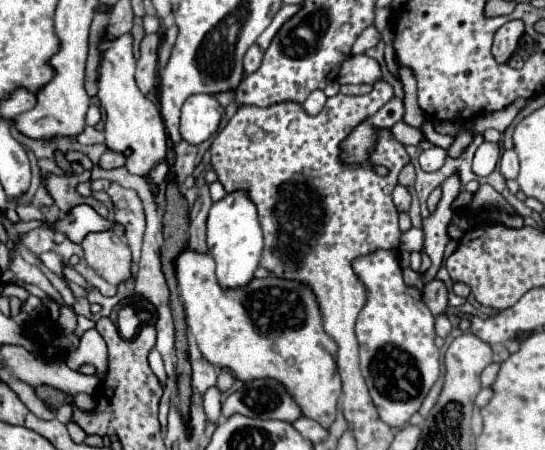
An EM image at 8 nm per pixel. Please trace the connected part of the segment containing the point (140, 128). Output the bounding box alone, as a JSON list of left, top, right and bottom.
[98,33,166,175]

